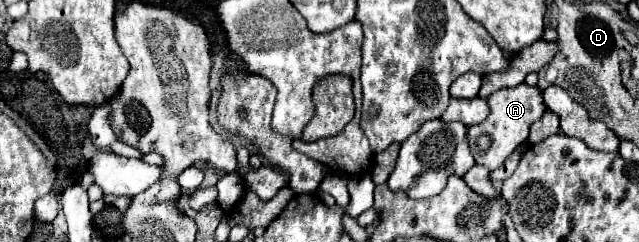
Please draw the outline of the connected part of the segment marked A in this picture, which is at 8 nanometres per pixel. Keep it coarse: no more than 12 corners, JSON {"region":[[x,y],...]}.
{"region":[[538,86],[488,96],[468,128],[476,164],[496,170],[548,110]]}

